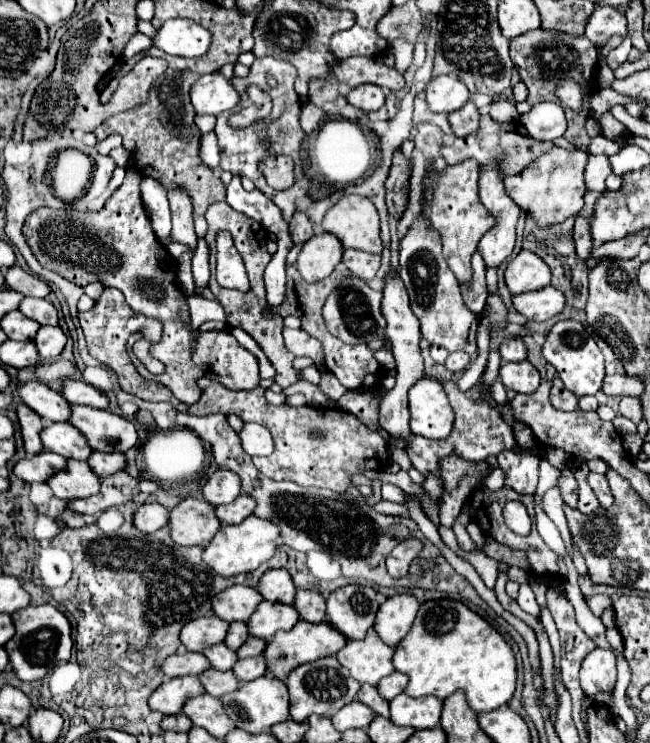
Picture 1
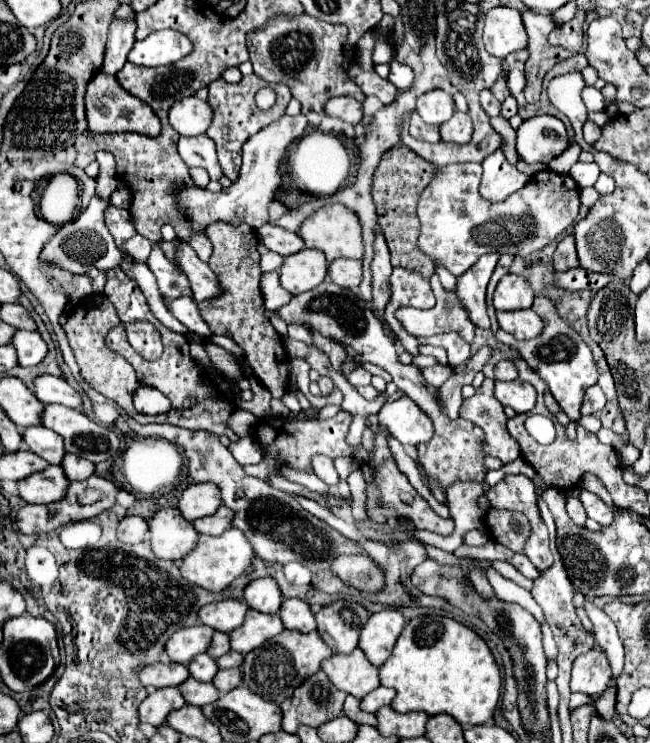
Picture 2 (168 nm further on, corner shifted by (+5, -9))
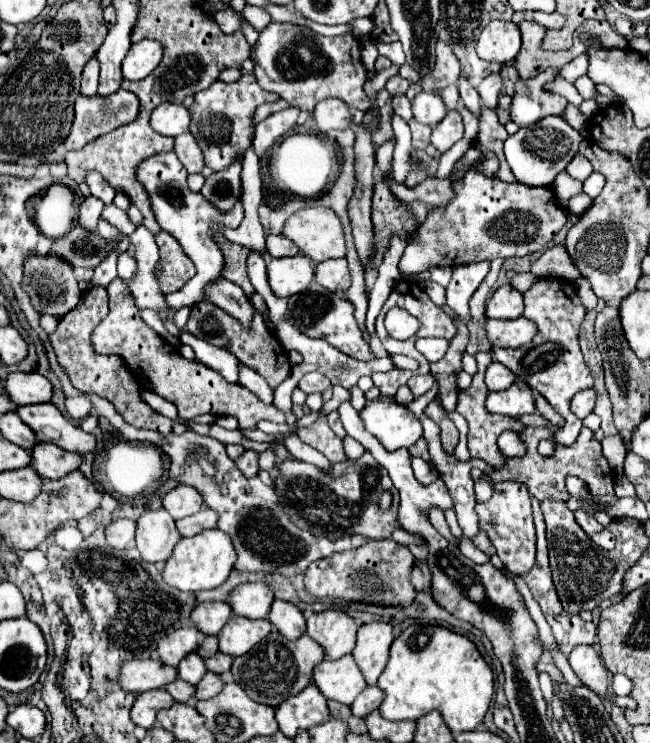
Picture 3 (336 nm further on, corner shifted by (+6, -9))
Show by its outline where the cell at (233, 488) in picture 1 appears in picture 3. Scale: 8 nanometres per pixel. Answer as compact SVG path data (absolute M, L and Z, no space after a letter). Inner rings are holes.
M178 484L174 490L170 490L166 494L164 508L170 512L170 516L174 520L180 520L180 518L200 512L204 508L204 500L202 500L200 492L196 492L196 488Z

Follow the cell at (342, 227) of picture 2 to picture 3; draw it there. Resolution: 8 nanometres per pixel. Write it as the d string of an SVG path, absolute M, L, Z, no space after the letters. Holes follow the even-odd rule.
M316 206L292 214L282 234L288 236L300 252L310 256L316 264L330 258L344 258L344 228L330 208Z

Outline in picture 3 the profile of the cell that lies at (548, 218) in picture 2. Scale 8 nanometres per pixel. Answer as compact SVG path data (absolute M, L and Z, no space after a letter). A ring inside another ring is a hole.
M470 168L464 178L452 182L452 190L452 200L446 206L432 206L428 220L420 224L420 240L406 246L400 258L404 278L436 266L454 268L480 260L538 252L564 228L568 220L568 214L558 206L552 188L532 188L520 182L506 184L498 178L486 178L476 168Z

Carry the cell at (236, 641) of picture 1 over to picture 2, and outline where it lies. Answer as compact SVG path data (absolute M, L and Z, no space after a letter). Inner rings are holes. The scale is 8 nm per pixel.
M215 632L213 634L213 638L211 638L211 644L209 644L209 648L207 648L207 654L211 656L211 658L219 658L219 656L223 656L225 652L229 652L231 648L229 648L229 634L225 634L225 632Z

